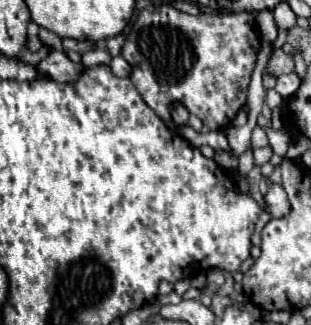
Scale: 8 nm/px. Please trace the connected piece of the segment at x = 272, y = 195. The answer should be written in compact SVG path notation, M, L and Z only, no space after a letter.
M273 183L265 195L265 205L267 205L267 211L273 215L273 217L283 217L289 213L289 201L287 201L287 193L281 185Z

